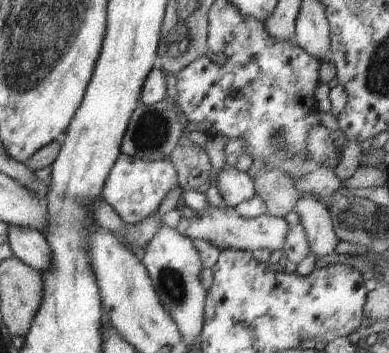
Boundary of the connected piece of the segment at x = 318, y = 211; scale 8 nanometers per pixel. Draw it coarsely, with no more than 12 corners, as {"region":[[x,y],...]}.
{"region":[[304,193],[293,211],[315,258],[333,254],[332,232],[323,200]]}

